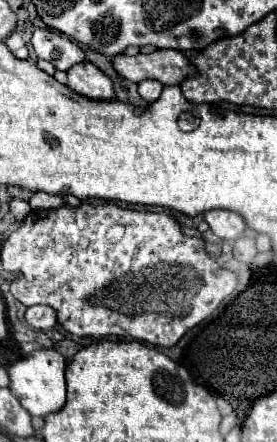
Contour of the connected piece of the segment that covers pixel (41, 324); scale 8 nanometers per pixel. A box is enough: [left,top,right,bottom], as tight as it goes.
[25,306,57,330]

